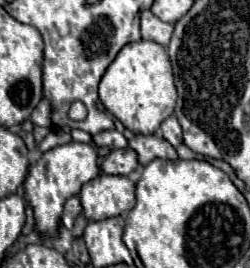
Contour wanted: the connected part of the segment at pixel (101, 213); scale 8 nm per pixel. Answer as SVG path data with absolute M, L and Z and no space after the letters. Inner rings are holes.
M96 176L80 192L84 216L88 220L104 220L132 210L136 204L134 188L136 184L128 176Z

